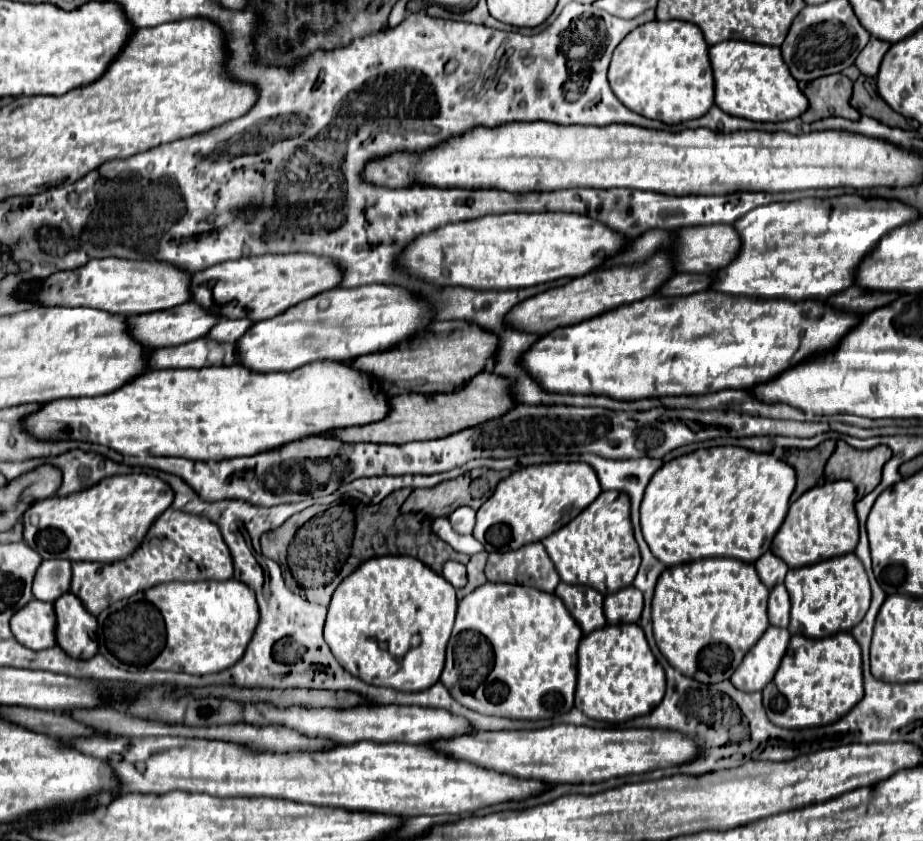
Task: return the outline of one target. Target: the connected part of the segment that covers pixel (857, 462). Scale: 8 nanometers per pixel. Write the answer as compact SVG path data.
M845 441L837 443L835 453L825 465L825 481L847 479L857 487L857 495L871 493L881 481L881 469L891 459L891 449L877 445L867 451L849 447Z

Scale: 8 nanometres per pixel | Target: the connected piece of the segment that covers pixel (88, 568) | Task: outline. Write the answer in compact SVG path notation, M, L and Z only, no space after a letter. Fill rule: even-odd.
M167 509L149 529L139 551L113 563L73 563L71 593L75 593L89 613L99 615L109 605L171 581L227 581L233 577L233 557L219 527L207 517L197 517L177 509Z

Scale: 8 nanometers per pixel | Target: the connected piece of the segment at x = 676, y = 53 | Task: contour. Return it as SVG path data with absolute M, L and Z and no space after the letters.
M649 21L633 29L617 47L609 65L609 83L617 99L631 111L667 125L707 113L713 105L713 69L709 45L695 23Z

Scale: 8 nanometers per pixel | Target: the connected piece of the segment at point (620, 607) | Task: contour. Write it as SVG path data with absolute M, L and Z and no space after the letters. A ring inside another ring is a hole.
M635 587L621 589L605 597L607 623L637 623L643 611L643 593Z

